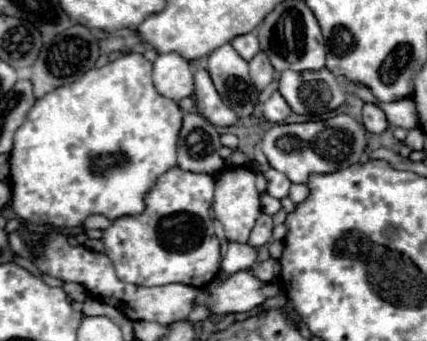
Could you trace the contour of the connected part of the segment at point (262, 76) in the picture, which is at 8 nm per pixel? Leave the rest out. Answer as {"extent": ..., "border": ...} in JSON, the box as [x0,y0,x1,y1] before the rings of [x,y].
{"extent":[249,52,275,90],"border":[[[259,52],[249,62],[249,68],[251,68],[251,80],[257,90],[263,90],[275,78],[275,70],[273,66],[269,66],[269,58],[265,58],[265,52]]]}

